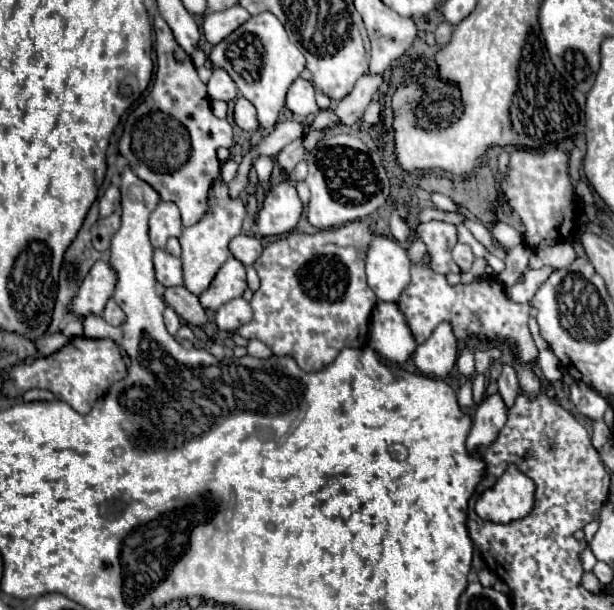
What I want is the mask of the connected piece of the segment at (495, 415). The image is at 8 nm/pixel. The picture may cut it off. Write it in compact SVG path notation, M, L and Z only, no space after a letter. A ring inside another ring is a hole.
M493 394L485 398L473 418L473 428L467 438L467 452L469 454L483 454L487 450L487 444L495 442L495 436L499 436L499 428L507 422L507 410L499 394Z

